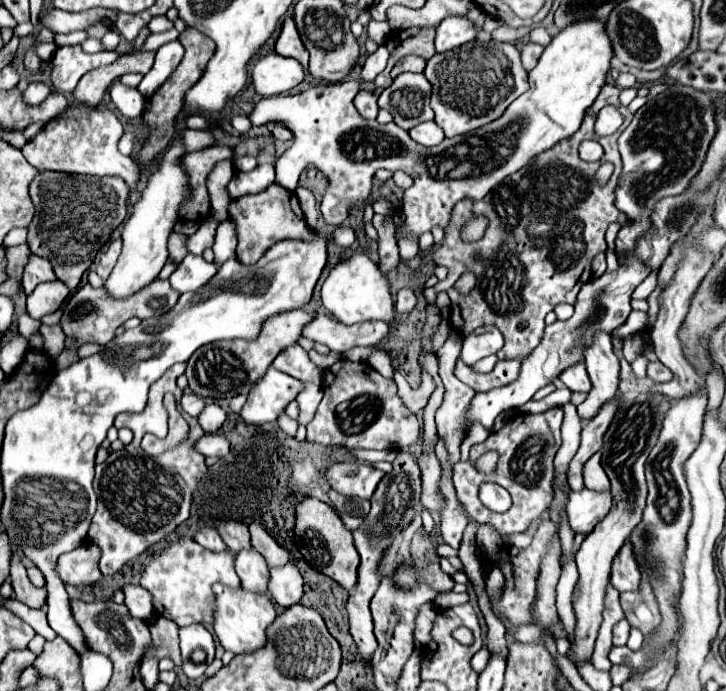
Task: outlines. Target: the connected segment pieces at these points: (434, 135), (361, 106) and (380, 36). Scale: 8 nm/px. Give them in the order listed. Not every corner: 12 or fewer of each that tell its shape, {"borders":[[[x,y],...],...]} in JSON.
{"borders":[[[426,121],[408,131],[422,145],[438,145],[444,131]],[[358,91],[354,105],[364,119],[376,119],[378,105],[370,91]],[[368,21],[366,33],[378,45],[384,45],[384,39],[390,35],[386,23]]]}

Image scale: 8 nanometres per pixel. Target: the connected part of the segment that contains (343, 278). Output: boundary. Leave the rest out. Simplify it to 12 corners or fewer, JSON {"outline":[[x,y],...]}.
{"outline":[[362,253],[330,271],[322,303],[344,325],[394,321],[388,277]]}

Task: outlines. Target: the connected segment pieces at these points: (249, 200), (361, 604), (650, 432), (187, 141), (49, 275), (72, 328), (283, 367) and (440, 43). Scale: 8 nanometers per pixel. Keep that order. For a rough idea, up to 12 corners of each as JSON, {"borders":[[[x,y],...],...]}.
{"borders":[[[278,183],[234,199],[236,257],[256,263],[280,239],[312,237]],[[398,451],[354,531],[362,563],[346,609],[366,665],[378,647],[370,601],[380,561],[420,505],[420,469]],[[628,397],[604,435],[612,509],[576,553],[574,667],[590,661],[612,559],[646,507],[670,399]],[[184,131],[188,153],[214,145],[212,131]],[[32,255],[22,275],[24,293],[54,281],[48,259]],[[154,279],[128,299],[84,285],[64,305],[74,345],[58,370],[79,361],[84,343],[108,343],[130,317],[162,315],[180,297]],[[300,345],[282,351],[278,371],[300,381],[322,385],[324,371]],[[448,17],[436,27],[436,51],[476,39],[468,17]]]}

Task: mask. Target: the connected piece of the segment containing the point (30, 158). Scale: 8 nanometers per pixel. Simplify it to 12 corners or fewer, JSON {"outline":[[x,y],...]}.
{"outline":[[70,105],[22,153],[40,171],[118,175],[138,183],[118,151],[120,119]]}

